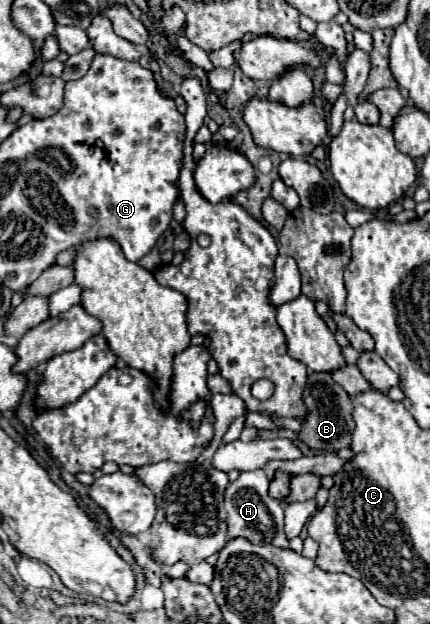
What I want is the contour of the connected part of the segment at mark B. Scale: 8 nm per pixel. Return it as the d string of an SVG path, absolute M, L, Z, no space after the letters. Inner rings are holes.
M308 373L308 381L302 391L308 415L302 419L298 439L314 451L338 451L350 445L350 433L354 431L354 421L350 417L350 395L330 377L330 373Z

